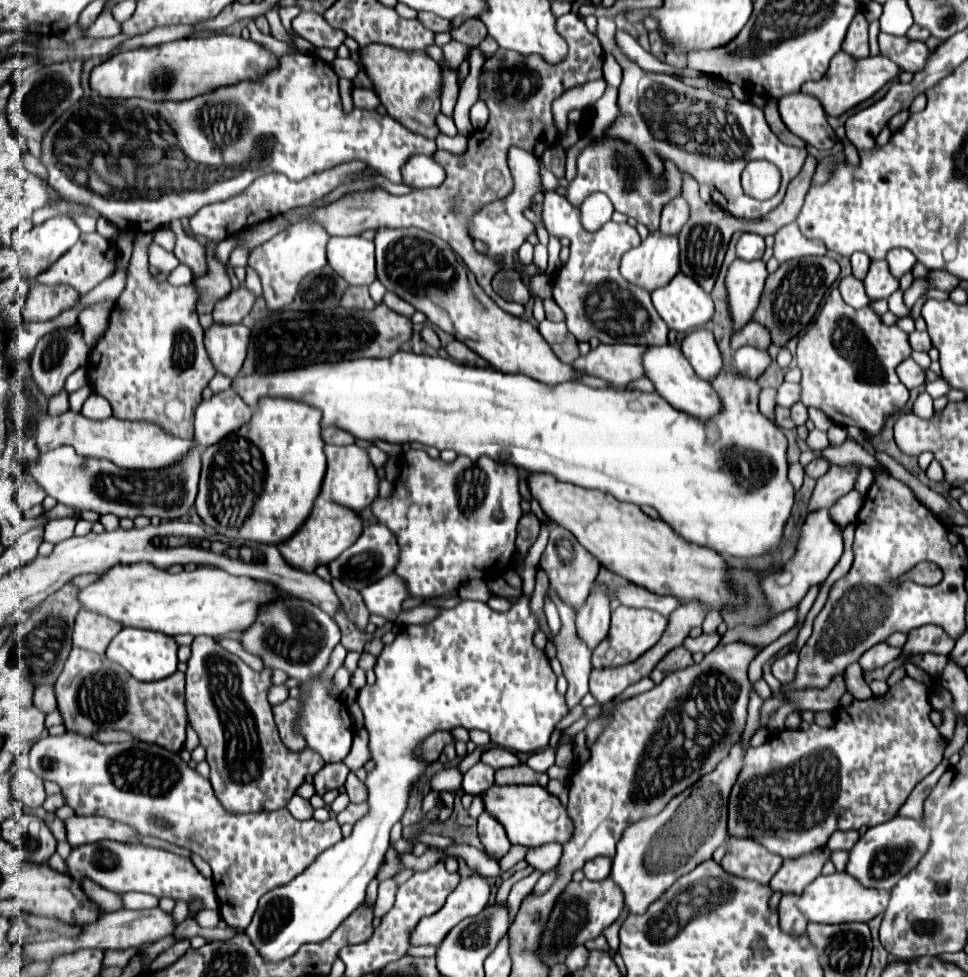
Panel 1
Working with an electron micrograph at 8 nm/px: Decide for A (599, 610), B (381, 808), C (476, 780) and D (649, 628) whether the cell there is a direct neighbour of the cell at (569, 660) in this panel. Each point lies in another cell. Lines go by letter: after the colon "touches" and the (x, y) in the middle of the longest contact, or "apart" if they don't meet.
A: touches (579, 638)
B: touches (565, 702)
C: apart
D: touches (590, 659)

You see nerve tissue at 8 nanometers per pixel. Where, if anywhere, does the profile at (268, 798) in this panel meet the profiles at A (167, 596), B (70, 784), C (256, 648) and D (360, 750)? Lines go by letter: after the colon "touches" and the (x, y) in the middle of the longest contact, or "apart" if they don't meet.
A: touches (206, 635)
B: touches (236, 813)
C: touches (316, 753)
D: apart

